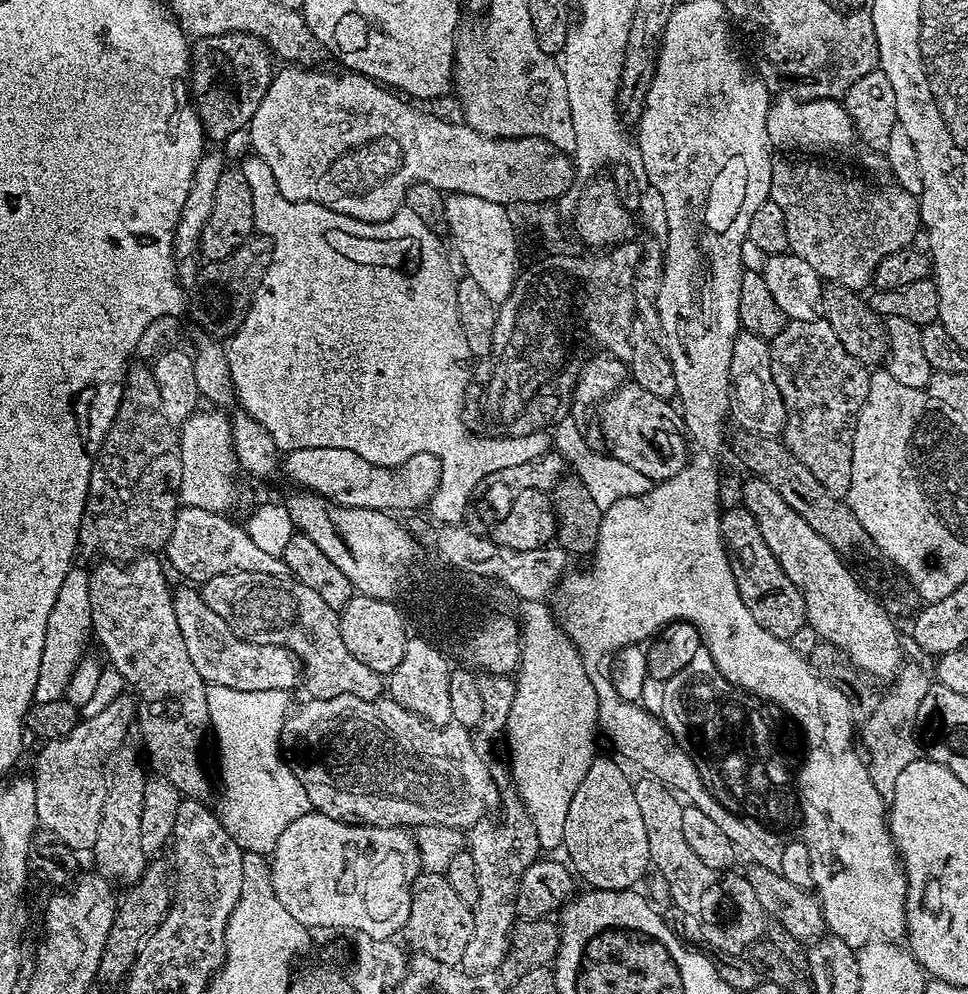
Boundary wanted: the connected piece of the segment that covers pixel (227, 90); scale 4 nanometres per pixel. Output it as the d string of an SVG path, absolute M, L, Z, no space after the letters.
M227 32L214 37L214 42L200 42L190 52L190 95L196 113L209 141L228 140L236 131L243 129L254 118L254 110L262 102L274 75L274 57L268 45L254 38L249 32Z

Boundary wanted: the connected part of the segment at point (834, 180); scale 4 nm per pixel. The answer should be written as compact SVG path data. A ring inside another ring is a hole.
M788 158L785 164L780 162L773 163L772 177L770 178L770 198L778 206L782 206L782 214L786 214L786 234L788 235L788 247L791 255L802 258L806 262L810 262L810 266L814 266L814 270L818 273L821 281L840 284L844 288L853 290L864 290L867 284L873 283L876 267L878 262L882 262L882 258L886 258L890 254L894 254L898 250L909 247L913 243L912 240L916 236L916 231L921 231L920 223L920 202L917 197L911 196L907 190L901 188L895 182L887 182L879 188L876 184L867 184L864 180L855 180L852 176L843 176L840 172L835 172L832 168L823 168L820 164L811 164L808 158Z

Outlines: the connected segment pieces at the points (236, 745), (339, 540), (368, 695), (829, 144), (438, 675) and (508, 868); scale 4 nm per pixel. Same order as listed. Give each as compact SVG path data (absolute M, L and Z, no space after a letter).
M209 684L206 687L206 706L211 731L216 732L216 744L220 747L220 808L218 815L222 826L236 839L245 853L271 853L276 839L298 818L309 811L306 790L302 790L300 779L287 763L280 761L280 731L284 718L290 711L289 693L280 690L234 690L227 686Z
M296 492L286 500L293 527L317 543L318 548L330 558L330 562L350 579L353 589L359 595L388 600L390 592L404 584L400 578L406 576L414 560L412 554L416 552L417 539L411 537L387 511L344 507L314 492Z
M253 572L218 574L214 578L203 581L199 593L205 600L206 606L214 610L214 613L226 622L234 634L250 643L272 644L274 647L288 649L302 665L302 684L312 691L309 693L315 699L325 700L350 694L354 698L375 700L381 695L381 673L370 670L370 666L358 662L358 658L354 658L354 654L346 650L346 642L342 642L340 633L340 617L337 609L326 606L326 602L322 602L322 597L314 594L310 586L302 586L302 582L292 579L291 575L275 576Z
M799 95L780 96L768 106L768 142L773 149L785 148L788 154L840 152L857 143L850 114L836 98L806 100Z
M410 638L406 650L402 650L402 662L387 673L386 692L394 702L406 710L418 714L423 720L435 726L443 726L452 719L450 714L450 688L448 674L449 657L428 640Z
M493 763L492 777L502 801L498 815L500 820L485 818L477 822L466 836L467 851L472 853L478 873L478 902L472 910L474 928L462 955L461 969L469 974L488 974L499 969L508 949L508 936L517 919L516 891L522 874L541 855L538 834L526 814L520 795L512 783L512 773L507 767Z

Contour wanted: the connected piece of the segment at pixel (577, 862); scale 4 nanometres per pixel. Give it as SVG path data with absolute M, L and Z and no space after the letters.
M603 756L592 761L570 800L563 840L562 846L570 856L573 871L597 891L633 889L649 869L649 838L634 795L633 781L614 761Z

